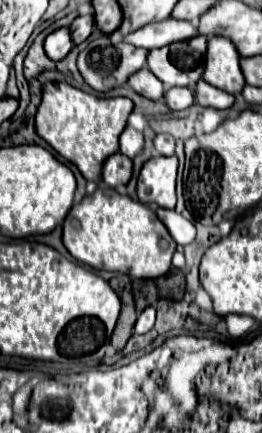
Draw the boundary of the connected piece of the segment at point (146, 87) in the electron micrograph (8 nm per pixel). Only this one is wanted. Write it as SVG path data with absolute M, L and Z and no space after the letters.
M146 67L140 69L138 73L134 73L128 79L128 85L136 93L140 93L140 95L144 95L148 99L164 99L164 93L166 93L162 81L154 73L150 73L150 69L146 69Z

